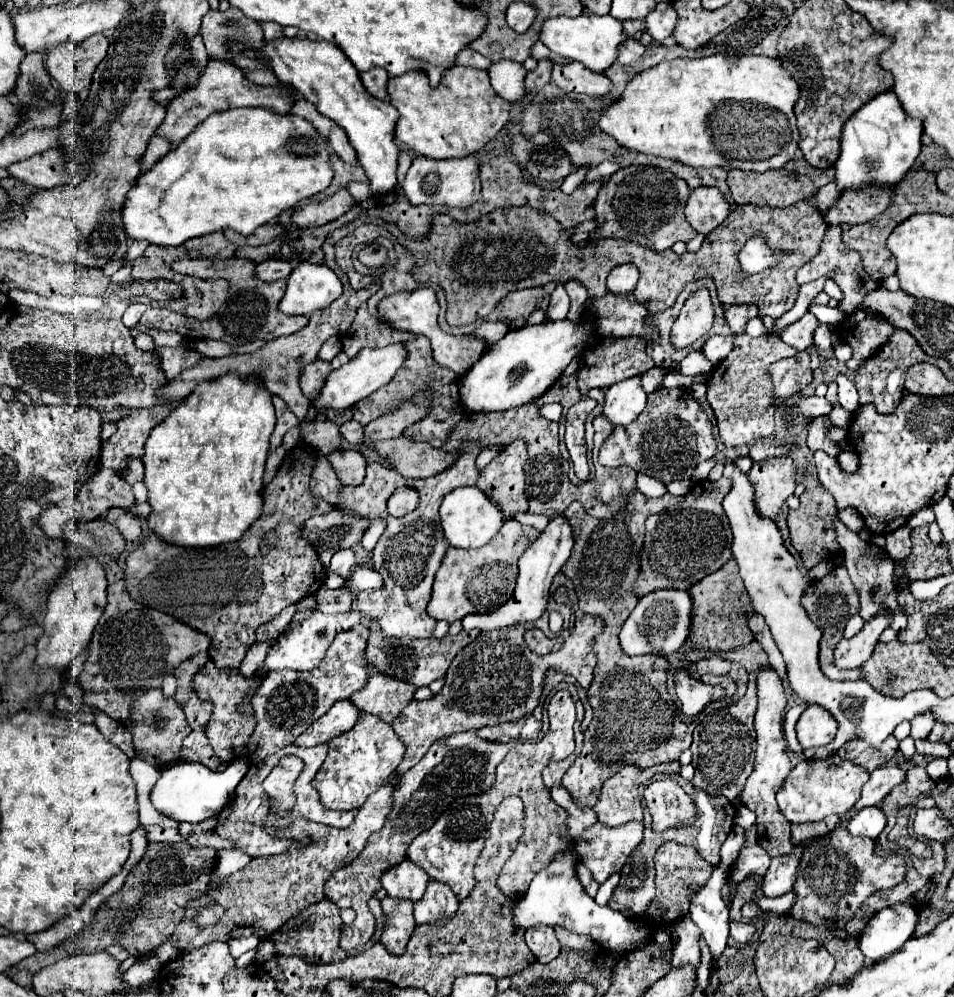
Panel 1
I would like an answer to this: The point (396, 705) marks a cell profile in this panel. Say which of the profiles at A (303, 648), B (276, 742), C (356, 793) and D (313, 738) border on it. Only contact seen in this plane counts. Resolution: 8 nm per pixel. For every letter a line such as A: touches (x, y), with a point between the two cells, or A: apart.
A: apart
B: touches (361, 688)
C: touches (377, 716)
D: touches (355, 706)

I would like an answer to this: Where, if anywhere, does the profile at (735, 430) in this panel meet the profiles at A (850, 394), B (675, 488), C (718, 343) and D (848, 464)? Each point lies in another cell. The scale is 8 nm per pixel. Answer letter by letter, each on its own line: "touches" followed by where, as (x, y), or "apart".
A: apart
B: apart
C: touches (729, 352)
D: apart

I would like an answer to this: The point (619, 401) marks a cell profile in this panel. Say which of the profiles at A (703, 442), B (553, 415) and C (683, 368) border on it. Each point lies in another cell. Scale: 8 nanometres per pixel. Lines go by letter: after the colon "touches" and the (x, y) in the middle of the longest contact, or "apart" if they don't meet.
A: touches (636, 416)
B: apart
C: apart

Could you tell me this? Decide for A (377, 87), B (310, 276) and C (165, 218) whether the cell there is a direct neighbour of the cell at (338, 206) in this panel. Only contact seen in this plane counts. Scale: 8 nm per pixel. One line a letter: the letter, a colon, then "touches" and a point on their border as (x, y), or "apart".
A: apart
B: apart
C: touches (300, 205)

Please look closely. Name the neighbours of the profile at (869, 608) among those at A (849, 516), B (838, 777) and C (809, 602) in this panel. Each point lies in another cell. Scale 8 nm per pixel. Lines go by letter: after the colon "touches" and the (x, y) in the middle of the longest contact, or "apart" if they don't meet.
A: touches (846, 526)
B: apart
C: touches (853, 586)

